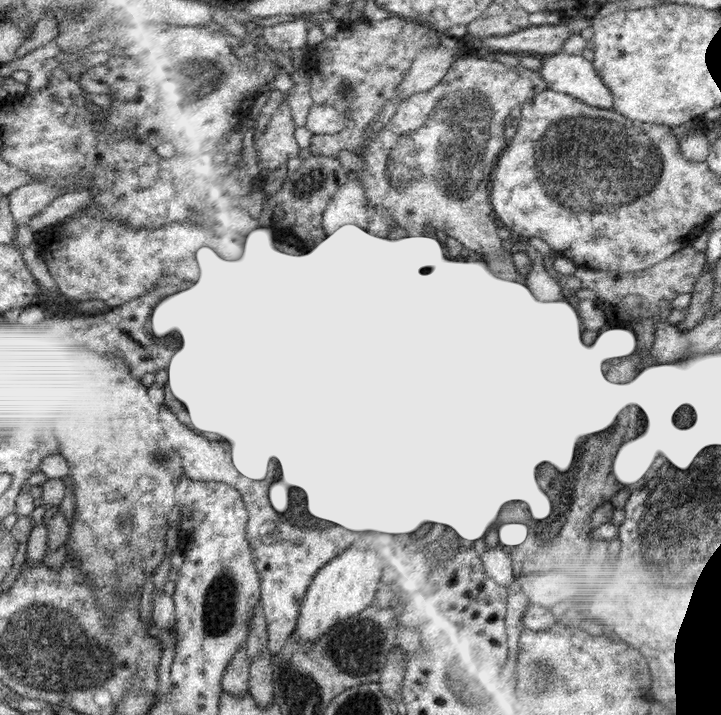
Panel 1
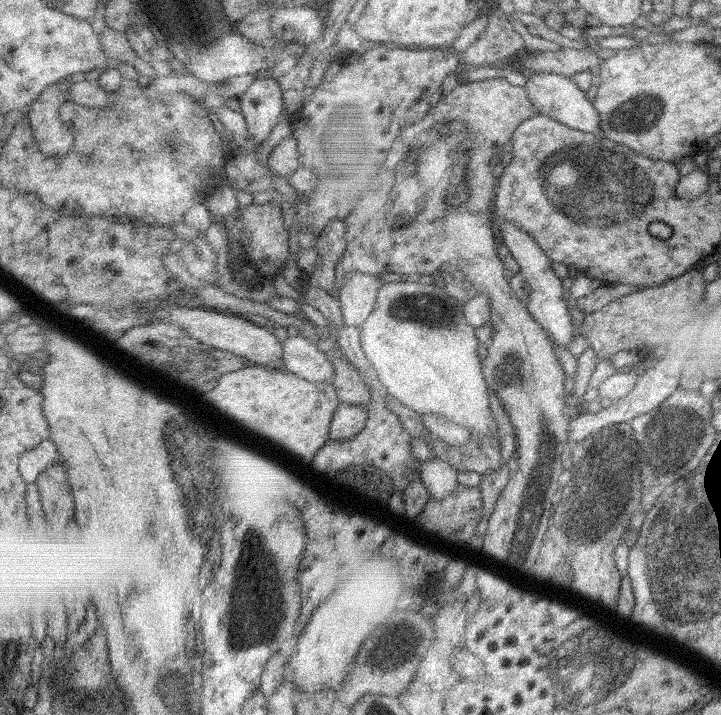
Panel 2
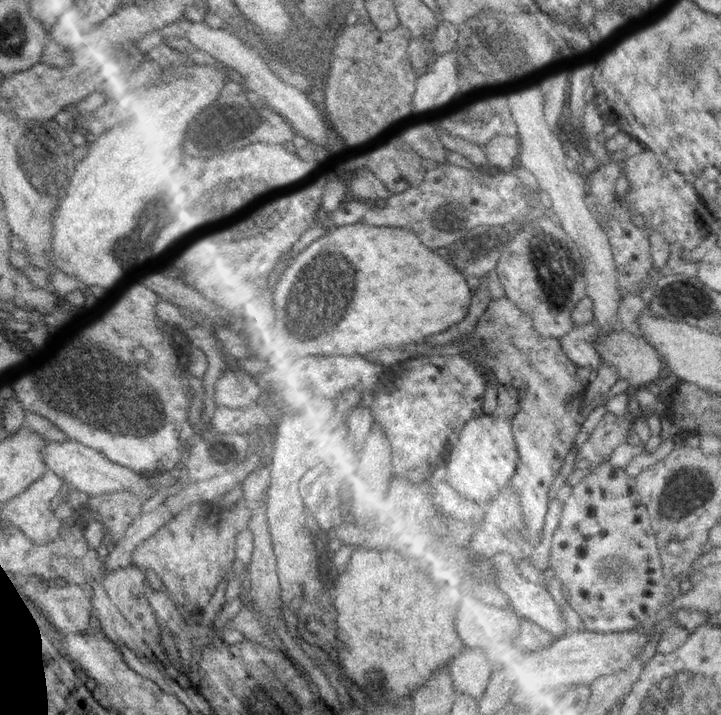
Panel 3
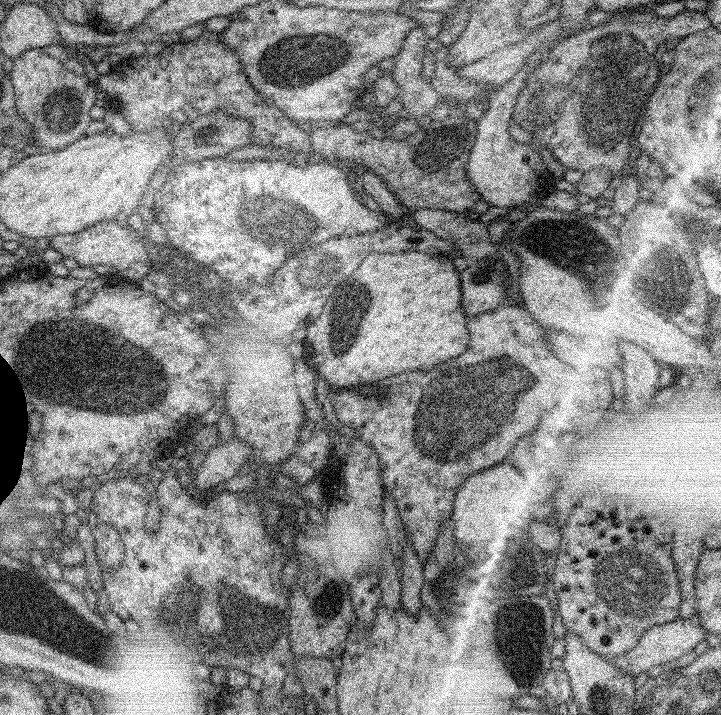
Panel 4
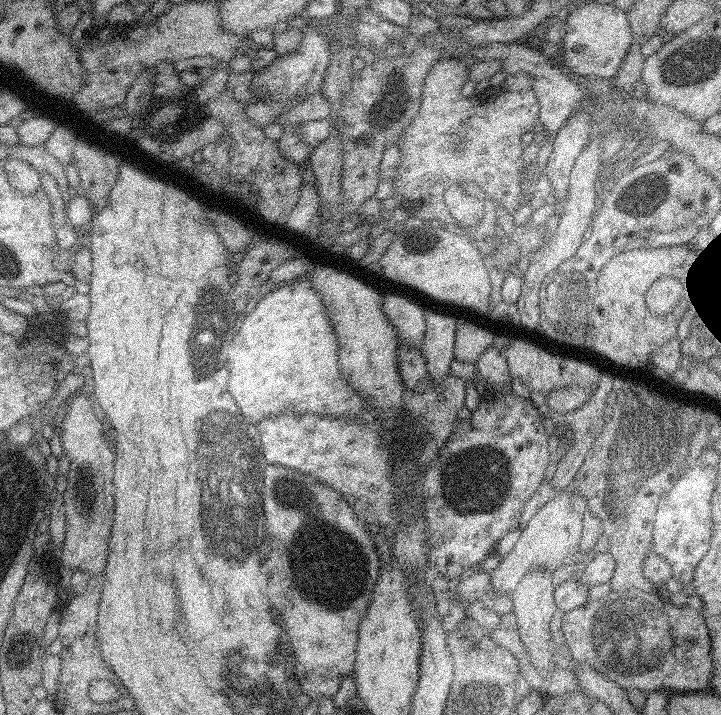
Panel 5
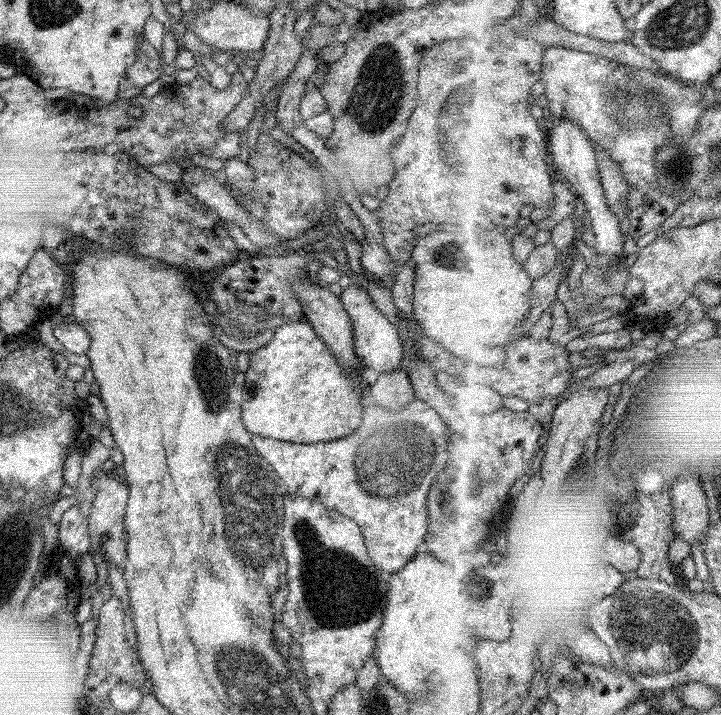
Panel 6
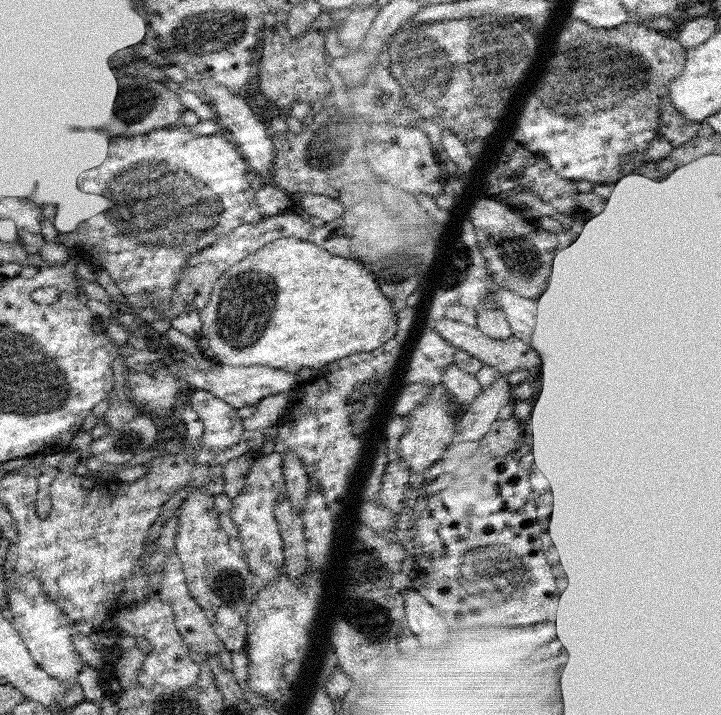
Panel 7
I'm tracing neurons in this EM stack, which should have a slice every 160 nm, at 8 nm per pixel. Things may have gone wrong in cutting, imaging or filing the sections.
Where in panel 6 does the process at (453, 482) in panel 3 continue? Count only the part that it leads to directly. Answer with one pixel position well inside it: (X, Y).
(420, 643)

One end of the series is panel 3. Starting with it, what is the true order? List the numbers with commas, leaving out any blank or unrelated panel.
3, 7, 4, 1, 2, 6, 5

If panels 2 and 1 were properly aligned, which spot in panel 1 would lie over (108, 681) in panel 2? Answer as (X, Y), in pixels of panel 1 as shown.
(66, 646)

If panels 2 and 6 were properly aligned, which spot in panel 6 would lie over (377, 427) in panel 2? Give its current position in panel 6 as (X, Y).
(424, 382)

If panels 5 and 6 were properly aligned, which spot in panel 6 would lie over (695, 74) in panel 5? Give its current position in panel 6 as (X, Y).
(684, 36)

